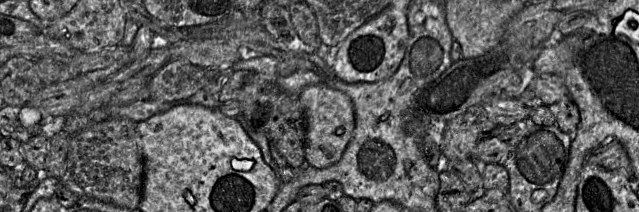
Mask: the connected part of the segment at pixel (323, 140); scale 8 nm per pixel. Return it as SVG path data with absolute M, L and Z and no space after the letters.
M325 84L308 85L299 94L299 101L305 114L305 162L318 169L338 162L355 128L355 112L352 100L340 90Z

